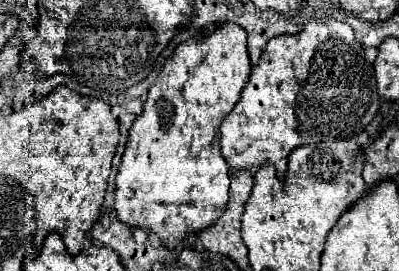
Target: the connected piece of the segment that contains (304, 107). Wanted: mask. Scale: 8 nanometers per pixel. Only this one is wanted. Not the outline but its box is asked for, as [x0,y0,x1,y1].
[220,17,380,179]

